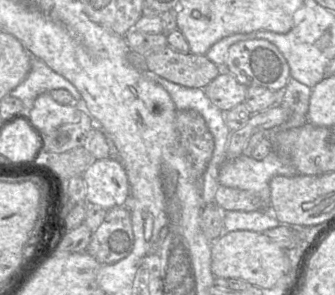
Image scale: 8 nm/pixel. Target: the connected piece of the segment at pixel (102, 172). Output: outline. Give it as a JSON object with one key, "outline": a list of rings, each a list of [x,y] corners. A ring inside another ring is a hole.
{"outline":[[[117,158],[94,161],[82,174],[86,185],[86,202],[106,210],[126,206],[129,182],[126,171]]]}

